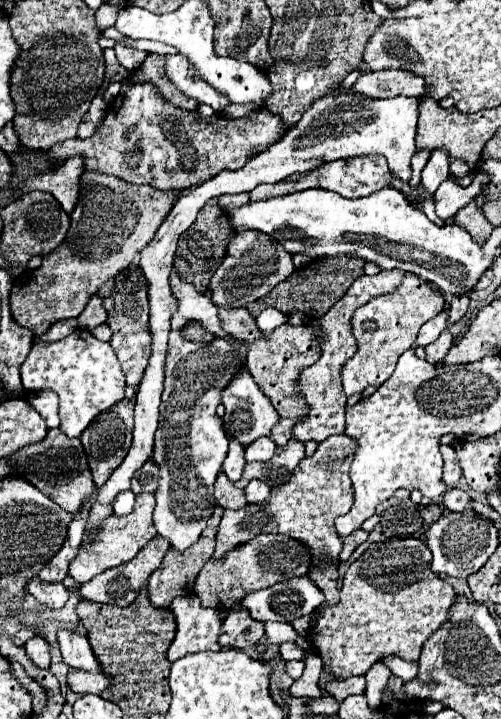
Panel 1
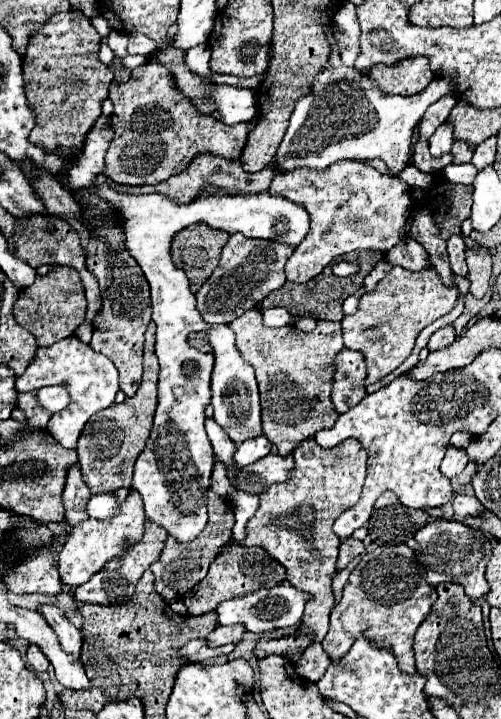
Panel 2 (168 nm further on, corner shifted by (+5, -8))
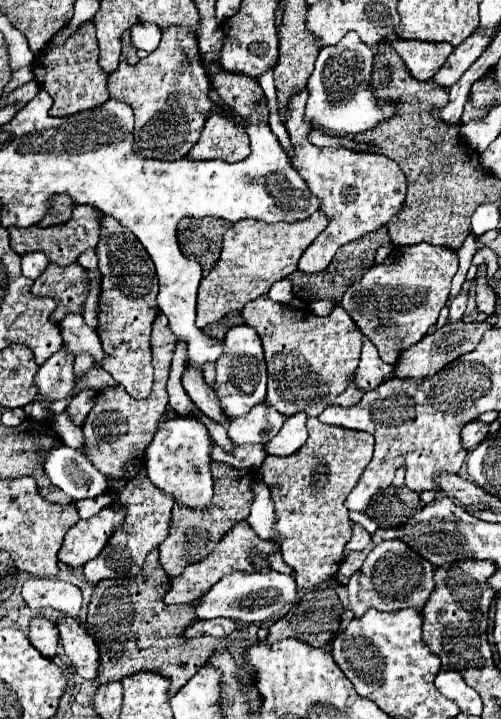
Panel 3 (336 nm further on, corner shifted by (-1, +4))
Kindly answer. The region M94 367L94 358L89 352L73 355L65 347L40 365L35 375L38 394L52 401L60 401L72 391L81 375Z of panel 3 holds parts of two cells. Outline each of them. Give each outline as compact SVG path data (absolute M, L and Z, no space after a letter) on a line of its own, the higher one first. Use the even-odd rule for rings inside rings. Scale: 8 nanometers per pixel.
M62 347L45 364L40 365L37 375L35 375L38 394L42 394L52 401L64 399L77 383L74 361L75 355Z
M89 352L75 355L74 361L74 374L75 381L80 380L81 375L88 371L91 367L94 367L94 358Z

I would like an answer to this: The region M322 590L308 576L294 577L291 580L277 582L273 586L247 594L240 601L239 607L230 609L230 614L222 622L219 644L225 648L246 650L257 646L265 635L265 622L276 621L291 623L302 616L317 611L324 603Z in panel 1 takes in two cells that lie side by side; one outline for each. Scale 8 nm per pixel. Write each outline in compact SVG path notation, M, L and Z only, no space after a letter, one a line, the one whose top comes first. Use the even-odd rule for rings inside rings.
M300 576L291 580L277 582L273 586L247 594L240 601L239 607L244 607L253 620L258 620L258 622L276 621L291 623L293 620L302 619L302 616L317 611L321 604L324 603L324 599L322 590L308 576Z
M234 607L222 622L219 644L223 649L246 650L257 646L264 635L265 623L253 620L244 607Z

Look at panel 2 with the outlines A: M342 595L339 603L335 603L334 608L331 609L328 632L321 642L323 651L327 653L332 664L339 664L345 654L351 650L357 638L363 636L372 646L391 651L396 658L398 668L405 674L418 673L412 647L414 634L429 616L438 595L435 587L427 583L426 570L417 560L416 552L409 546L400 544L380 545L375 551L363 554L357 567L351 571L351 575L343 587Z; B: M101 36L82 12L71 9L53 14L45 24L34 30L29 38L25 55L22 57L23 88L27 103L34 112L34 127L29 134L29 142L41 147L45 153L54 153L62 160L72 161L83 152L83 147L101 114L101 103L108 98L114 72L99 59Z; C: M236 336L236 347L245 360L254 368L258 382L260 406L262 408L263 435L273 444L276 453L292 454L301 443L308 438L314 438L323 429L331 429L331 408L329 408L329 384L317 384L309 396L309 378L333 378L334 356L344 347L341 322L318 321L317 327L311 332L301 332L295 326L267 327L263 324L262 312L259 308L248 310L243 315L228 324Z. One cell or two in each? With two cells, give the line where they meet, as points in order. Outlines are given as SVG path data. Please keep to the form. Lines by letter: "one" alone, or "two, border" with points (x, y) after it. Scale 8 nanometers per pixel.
A: one
B: one
C: one

